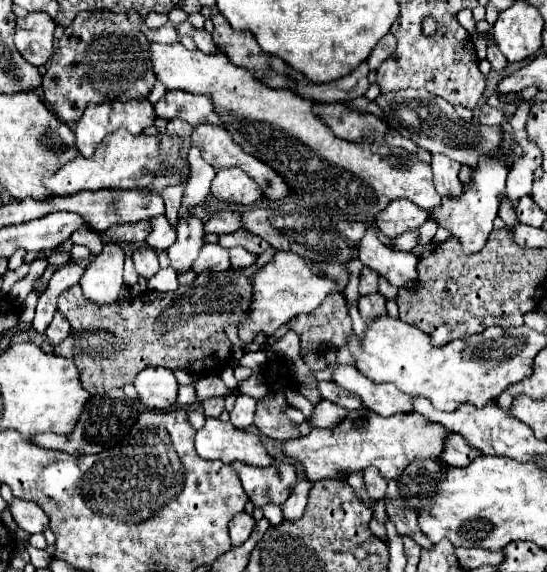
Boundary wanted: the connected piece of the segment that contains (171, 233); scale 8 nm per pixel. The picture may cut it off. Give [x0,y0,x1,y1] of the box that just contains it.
[145,214,175,250]

